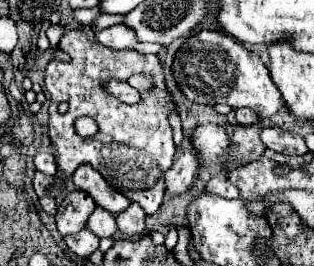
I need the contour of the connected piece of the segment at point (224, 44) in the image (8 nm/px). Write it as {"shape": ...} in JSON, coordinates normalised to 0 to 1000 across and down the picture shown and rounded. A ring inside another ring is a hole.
{"shape":[[[634,117],[596,147],[564,192],[551,274],[583,357],[621,387],[717,387],[742,410],[793,402],[825,432],[825,447],[863,447],[889,410],[901,410],[901,357],[889,357],[889,335],[831,214],[704,117]]]}

